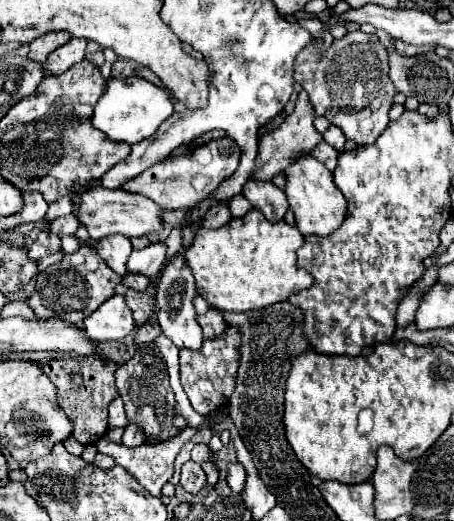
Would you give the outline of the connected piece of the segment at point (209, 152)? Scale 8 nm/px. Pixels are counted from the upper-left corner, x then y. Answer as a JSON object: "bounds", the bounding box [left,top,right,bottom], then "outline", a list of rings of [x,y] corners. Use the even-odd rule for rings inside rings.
{"bounds":[123,138,241,210],"outline":[[[231,138],[209,140],[207,144],[191,150],[185,156],[167,158],[167,160],[157,162],[147,172],[129,180],[123,186],[123,190],[139,192],[139,194],[155,200],[165,210],[187,208],[191,204],[205,200],[209,196],[209,192],[213,192],[227,176],[231,176],[239,164],[239,158],[241,158],[241,148],[237,146],[235,140],[231,140]]]}

